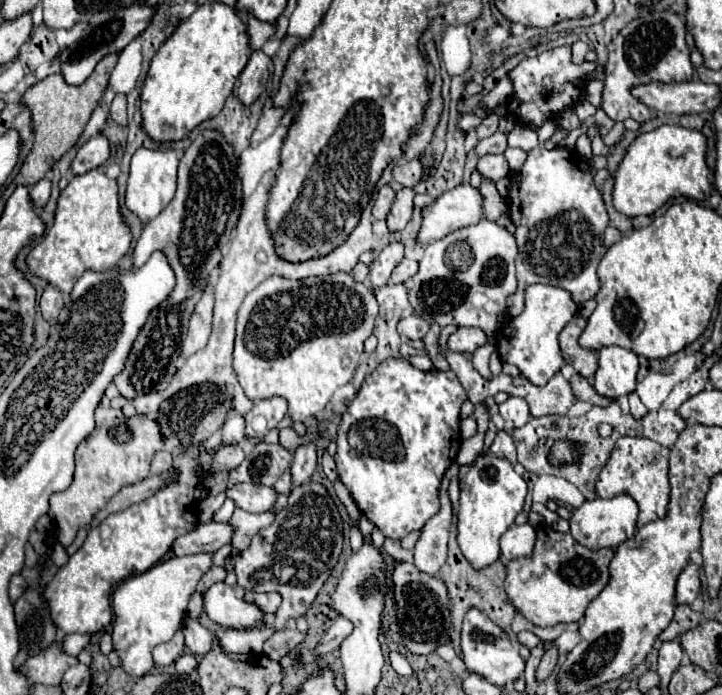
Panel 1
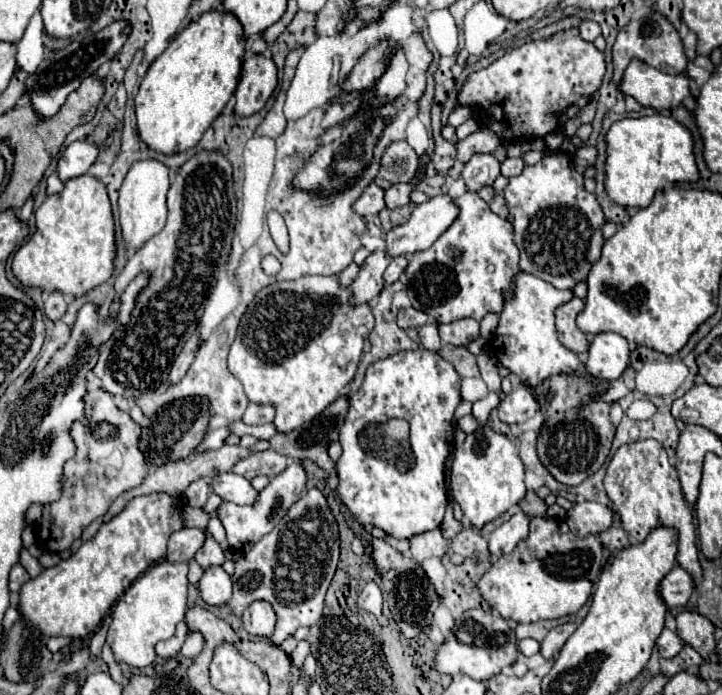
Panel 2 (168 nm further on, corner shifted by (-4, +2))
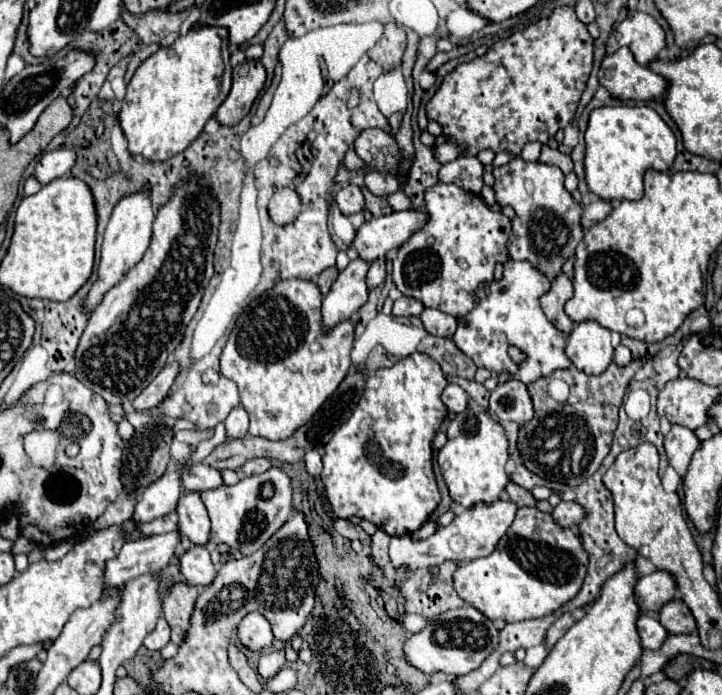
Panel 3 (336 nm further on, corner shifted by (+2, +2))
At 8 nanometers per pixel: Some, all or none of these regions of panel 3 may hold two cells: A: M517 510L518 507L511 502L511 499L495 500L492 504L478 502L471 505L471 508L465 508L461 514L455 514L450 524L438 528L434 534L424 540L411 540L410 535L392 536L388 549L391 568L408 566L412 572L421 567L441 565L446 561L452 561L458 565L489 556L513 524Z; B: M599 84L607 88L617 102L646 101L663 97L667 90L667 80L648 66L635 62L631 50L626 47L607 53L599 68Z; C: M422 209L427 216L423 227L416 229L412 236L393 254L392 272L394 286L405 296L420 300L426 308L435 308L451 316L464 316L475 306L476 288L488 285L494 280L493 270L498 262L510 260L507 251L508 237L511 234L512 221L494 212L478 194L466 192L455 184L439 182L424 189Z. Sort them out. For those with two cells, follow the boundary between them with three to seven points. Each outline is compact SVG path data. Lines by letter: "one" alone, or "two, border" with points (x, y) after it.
A: one
B: one
C: one

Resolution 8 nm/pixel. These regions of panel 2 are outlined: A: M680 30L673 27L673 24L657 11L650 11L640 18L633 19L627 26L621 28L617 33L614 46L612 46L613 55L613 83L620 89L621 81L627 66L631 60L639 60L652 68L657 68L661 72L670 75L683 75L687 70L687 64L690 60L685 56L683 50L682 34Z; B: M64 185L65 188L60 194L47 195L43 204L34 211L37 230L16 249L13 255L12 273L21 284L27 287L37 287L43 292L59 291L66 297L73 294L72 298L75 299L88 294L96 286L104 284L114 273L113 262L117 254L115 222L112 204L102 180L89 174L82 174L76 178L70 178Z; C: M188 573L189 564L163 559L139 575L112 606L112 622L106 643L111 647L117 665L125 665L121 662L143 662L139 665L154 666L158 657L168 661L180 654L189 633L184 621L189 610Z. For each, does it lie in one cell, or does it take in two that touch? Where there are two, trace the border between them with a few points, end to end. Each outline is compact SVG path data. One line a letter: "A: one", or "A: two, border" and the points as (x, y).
A: one
B: one
C: two, border (183, 621), (175, 627), (170, 637), (160, 640), (154, 646), (154, 652), (158, 656)

